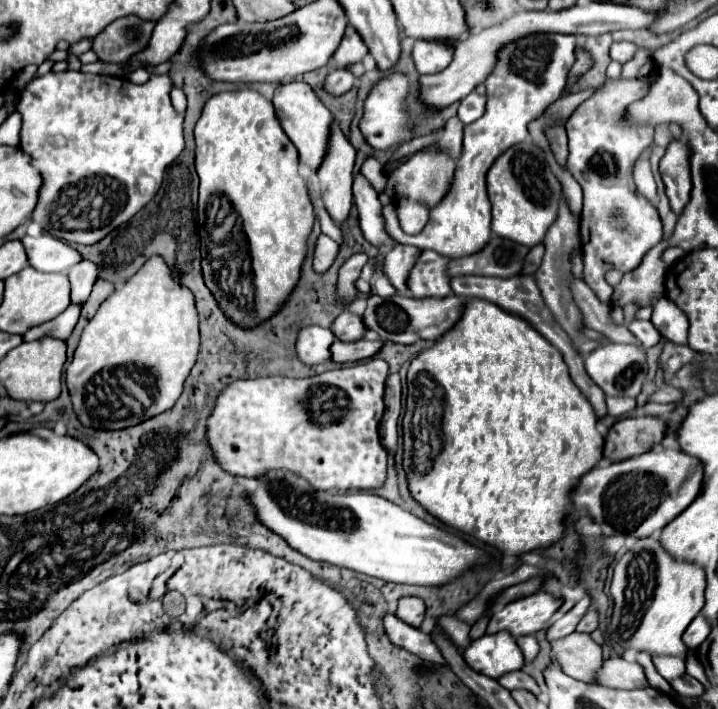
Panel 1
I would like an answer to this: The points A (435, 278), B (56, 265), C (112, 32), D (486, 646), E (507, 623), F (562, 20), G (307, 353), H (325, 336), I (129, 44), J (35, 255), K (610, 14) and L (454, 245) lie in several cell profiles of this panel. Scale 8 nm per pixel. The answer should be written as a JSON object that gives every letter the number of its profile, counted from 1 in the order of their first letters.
{"A":1,"B":2,"C":3,"D":4,"E":5,"F":6,"G":7,"H":7,"I":3,"J":2,"K":6,"L":8}

